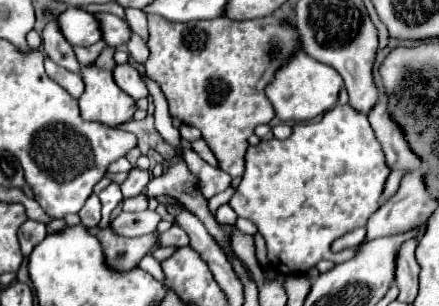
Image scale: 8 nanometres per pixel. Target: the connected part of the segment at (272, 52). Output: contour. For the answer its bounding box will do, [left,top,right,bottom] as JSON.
[144,16,300,178]

